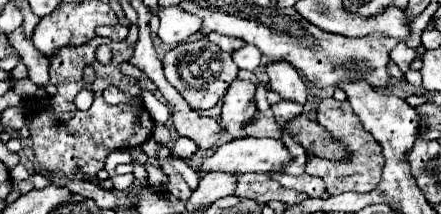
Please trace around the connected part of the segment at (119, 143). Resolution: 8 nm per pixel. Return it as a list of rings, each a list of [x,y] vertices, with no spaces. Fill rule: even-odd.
[[[94,37],[92,41],[88,41],[88,43],[80,45],[80,47],[62,47],[54,55],[48,57],[50,65],[52,65],[50,73],[52,73],[52,79],[56,79],[58,93],[48,99],[46,107],[38,99],[30,99],[30,97],[24,99],[28,115],[32,117],[28,129],[34,131],[34,155],[36,155],[36,161],[38,161],[38,165],[40,165],[40,169],[44,173],[72,175],[72,173],[76,173],[76,169],[80,169],[88,179],[92,179],[104,167],[106,157],[112,151],[122,151],[122,149],[128,151],[128,149],[140,147],[142,143],[146,143],[150,139],[150,135],[154,131],[154,121],[152,121],[152,117],[148,115],[148,111],[142,105],[132,105],[132,103],[108,105],[104,101],[104,97],[102,97],[102,91],[108,85],[116,85],[118,89],[122,89],[132,99],[142,97],[142,91],[156,93],[156,85],[148,77],[144,77],[144,79],[128,77],[128,75],[124,75],[120,71],[120,65],[130,61],[132,53],[134,53],[134,45],[128,45],[126,39],[114,43],[114,41],[104,39],[104,37]],[[102,43],[110,43],[116,49],[118,67],[102,67],[96,61],[94,51]],[[86,65],[92,65],[96,75],[98,75],[98,79],[94,83],[86,83],[82,79],[82,71],[84,71]],[[82,89],[88,89],[88,91],[94,93],[94,103],[92,103],[92,107],[88,111],[78,111],[76,105],[74,105],[74,97]],[[42,129],[46,129],[44,131],[44,135],[46,135],[44,141],[36,139]]]

